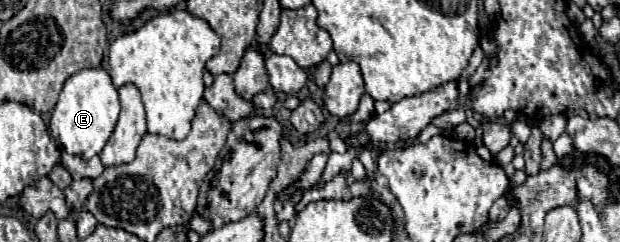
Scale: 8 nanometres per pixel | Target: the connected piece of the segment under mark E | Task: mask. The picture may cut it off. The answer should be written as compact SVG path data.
M104 68L80 70L66 80L60 92L60 98L50 118L50 132L68 154L88 160L100 154L102 148L106 146L118 122L118 114L120 114L118 90L114 88L110 74Z

